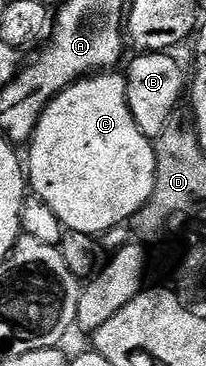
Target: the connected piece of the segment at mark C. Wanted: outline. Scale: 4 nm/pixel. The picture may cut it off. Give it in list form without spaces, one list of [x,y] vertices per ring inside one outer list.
[[[117,71],[83,77],[61,90],[42,111],[27,148],[27,181],[32,192],[55,211],[66,230],[75,233],[98,235],[124,221],[126,224],[145,206],[155,187],[153,141],[139,131],[131,115],[124,76]]]

